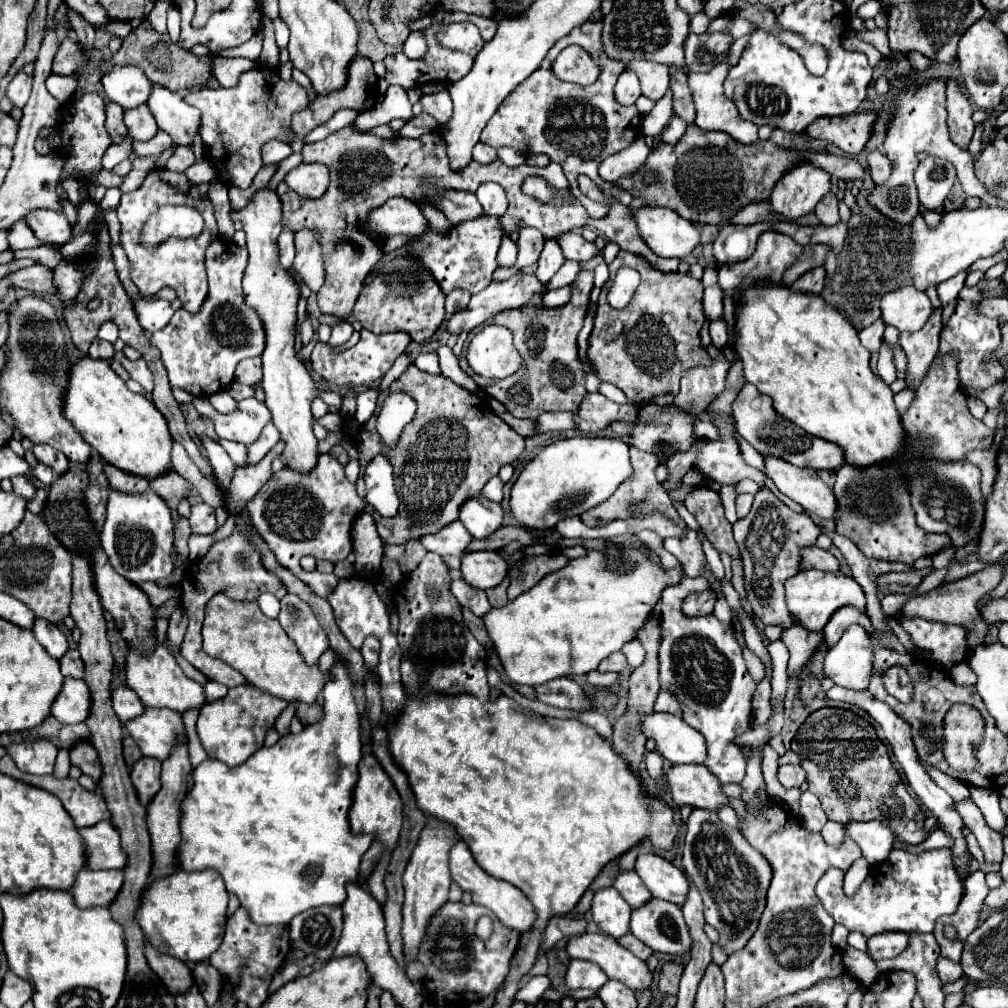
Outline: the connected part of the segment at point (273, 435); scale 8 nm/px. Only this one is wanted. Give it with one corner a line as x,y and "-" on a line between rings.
269,423
269,425
263,429
261,437
247,447
247,465
259,463
261,457
265,457
265,455
279,443
279,439
281,439
281,437
279,437
279,431
275,429
273,423

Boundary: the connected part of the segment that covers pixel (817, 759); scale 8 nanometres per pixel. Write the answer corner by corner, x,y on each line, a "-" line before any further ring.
831,707
811,713
793,737
791,749
801,757
809,791
819,797
821,807
831,821
845,825
851,821
877,819
895,827
895,835
903,843
919,845
927,839
927,831
923,829
925,813
909,795
889,757
889,749
877,737
875,727
857,713

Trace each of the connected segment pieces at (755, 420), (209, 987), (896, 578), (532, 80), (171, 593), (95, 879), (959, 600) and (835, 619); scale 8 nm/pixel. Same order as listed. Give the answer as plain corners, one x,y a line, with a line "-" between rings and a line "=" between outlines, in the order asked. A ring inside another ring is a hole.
747,382
747,385
741,389
741,393
737,395
737,399
733,403
733,419
735,419
739,435
747,443
751,443
763,457
773,455
773,457
789,461
791,465
809,467
809,469
837,469
839,465
843,465
843,451
839,451
839,447
831,445
829,441
823,441
819,437
809,435
795,423
781,417
773,409
771,397
759,393
759,389
751,383
=
197,963
193,969
193,977
195,977
195,983
201,983
201,993
205,997
205,1003
209,1007
213,1007
219,999
219,993
221,993
221,983
223,983
221,973
213,965
=
927,567
927,569
911,569
911,571
901,571
901,573
887,573
883,577
879,577
877,585
883,587
883,585
889,585
889,583
897,583
897,585
921,585
923,577
927,577
929,573
933,573
935,569
933,567
=
601,21
597,23
583,23
579,27
575,27
569,35
565,35
563,39
559,39
547,53
547,57
541,61
539,69
533,71
519,87
517,91
509,93
506,99
499,105
499,109
495,111
495,115
489,119
487,127
481,133
481,141
501,149
501,147
513,147
519,153
545,153
549,155
551,161
559,163
565,171
565,177
569,179
571,185
571,195
577,197
583,207
587,209
589,217
593,219
603,219
609,211
607,201
601,205
599,201
591,201
587,199
577,185
577,177
579,175
587,175
591,177
591,181
601,187
605,191
607,197
617,199
621,205
629,205
633,201
633,195
619,189
613,183
605,183
597,169
599,163
613,155
619,153
621,149
629,147
635,137
639,135
639,111
637,107
623,107
617,103
615,95
613,95
613,87
617,83
617,77
623,73
625,65
621,61
611,61
609,57
603,57
603,43
601,43
-
567,45
579,45
585,47
587,51
591,51
597,61
603,67
603,73
599,75
599,81
589,85
589,87
579,87
579,85
571,85
571,83
563,83
557,77
553,77
551,65
555,61
555,55
559,55
=
141,581
141,583
137,583
137,587
149,597
149,601
151,601
153,607
161,607
167,599
171,599
171,597
179,597
179,595
181,595
181,593
175,591
175,589
159,587
159,585
153,583
153,581
=
83,869
73,887
73,899
81,909
109,907
123,885
123,871
=
1001,563
1001,565
991,565
979,573
973,573
965,579
959,579
959,581
953,581
953,583
945,583
925,595
919,595
915,599
911,599
909,603
905,603
899,611
897,617
923,617
923,619
929,619
929,621
941,621
941,623
959,623
959,625
965,625
969,635
967,635
967,645
969,649
981,645
985,641
985,635
987,635
987,623
979,617
979,609
977,609
977,601
981,599
981,595
985,595
989,589
993,589
999,581
1001,581
1001,571
1003,567
1007,567
1007,563
=
843,607
833,613
833,617
829,619
829,623
823,629
823,637
825,637
827,647
831,649
841,639
847,625
853,625
853,623
863,625
870,635
875,633
875,627
871,625
871,621
863,613
855,613
855,609
851,609
851,607

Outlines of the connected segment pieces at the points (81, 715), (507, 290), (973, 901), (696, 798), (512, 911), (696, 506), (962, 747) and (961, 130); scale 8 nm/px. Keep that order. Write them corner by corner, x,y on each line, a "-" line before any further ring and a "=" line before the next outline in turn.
65,679
65,685
55,699
51,713
63,723
81,723
91,713
91,693
83,679
=
531,273
513,275
505,281
493,281
487,289
483,289
483,293
473,295
463,311
455,313
447,321
447,331
455,335
461,331
471,331
477,325
487,323
487,319
503,309
523,307
535,293
545,293
545,285
=
975,871
971,877
967,877
963,881
963,887
965,887
965,893
963,893
963,899
957,907
957,913
953,915
947,915
947,917
941,917
937,923
935,923
935,929
933,929
933,935
935,939
939,941
939,945
949,945
949,951
951,951
951,961
959,961
961,959
961,941
949,941
943,937
943,927
945,925
955,925
957,927
957,935
959,939
965,939
971,931
977,929
979,925
979,915
981,915
981,909
983,909
983,901
989,893
989,887
985,883
985,875
981,871
=
669,765
665,769
665,781
677,805
689,803
715,811
719,805
729,803
729,797
721,793
721,783
703,765
=
459,841
453,849
451,849
451,877
453,881
459,883
459,887
463,891
469,891
472,896
472,901
475,905
483,905
487,909
491,909
497,919
507,925
509,929
515,929
519,935
525,935
533,929
535,925
535,919
537,919
537,913
535,913
535,907
533,903
511,883
505,883
501,879
495,879
491,875
487,875
477,863
471,851
467,849
467,845
463,841
=
707,487
693,489
687,493
685,507
689,513
697,519
707,539
713,543
717,551
725,551
729,555
739,555
737,545
733,539
731,523
723,517
723,505
719,501
719,495
=
955,705
951,713
947,713
943,731
945,731
943,753
947,763
955,769
957,767
973,769
975,767
973,751
983,735
983,719
979,711
971,709
969,705
=
955,81
947,83
947,113
949,113
947,125
949,125
951,141
955,141
957,147
967,149
975,129
975,123
971,119
973,107

